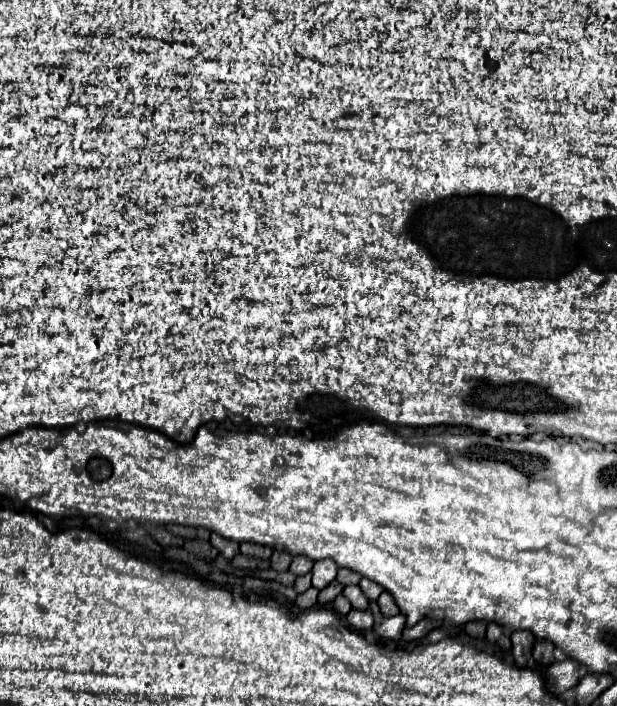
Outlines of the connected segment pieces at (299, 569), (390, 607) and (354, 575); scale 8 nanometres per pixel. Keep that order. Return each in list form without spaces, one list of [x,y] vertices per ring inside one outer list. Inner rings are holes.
[[[294,556],[292,564],[290,564],[290,572],[296,574],[296,576],[302,576],[302,574],[310,572],[312,566],[314,566],[314,562],[310,558],[306,558],[306,556]]]
[[[382,592],[382,594],[380,594],[378,604],[380,604],[380,610],[382,610],[382,614],[384,614],[386,618],[396,616],[396,614],[400,612],[400,610],[398,610],[398,606],[396,606],[396,602],[394,602],[394,598],[392,598],[388,592]]]
[[[340,568],[338,570],[338,576],[336,576],[336,580],[340,582],[340,584],[358,584],[360,582],[360,574],[358,572],[354,572],[354,570],[348,570],[348,568]]]

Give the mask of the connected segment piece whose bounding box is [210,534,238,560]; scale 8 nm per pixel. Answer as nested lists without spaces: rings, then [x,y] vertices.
[[[212,534],[210,536],[212,546],[216,546],[228,560],[232,560],[238,554],[238,542],[232,542],[228,538],[220,538],[220,534]]]

